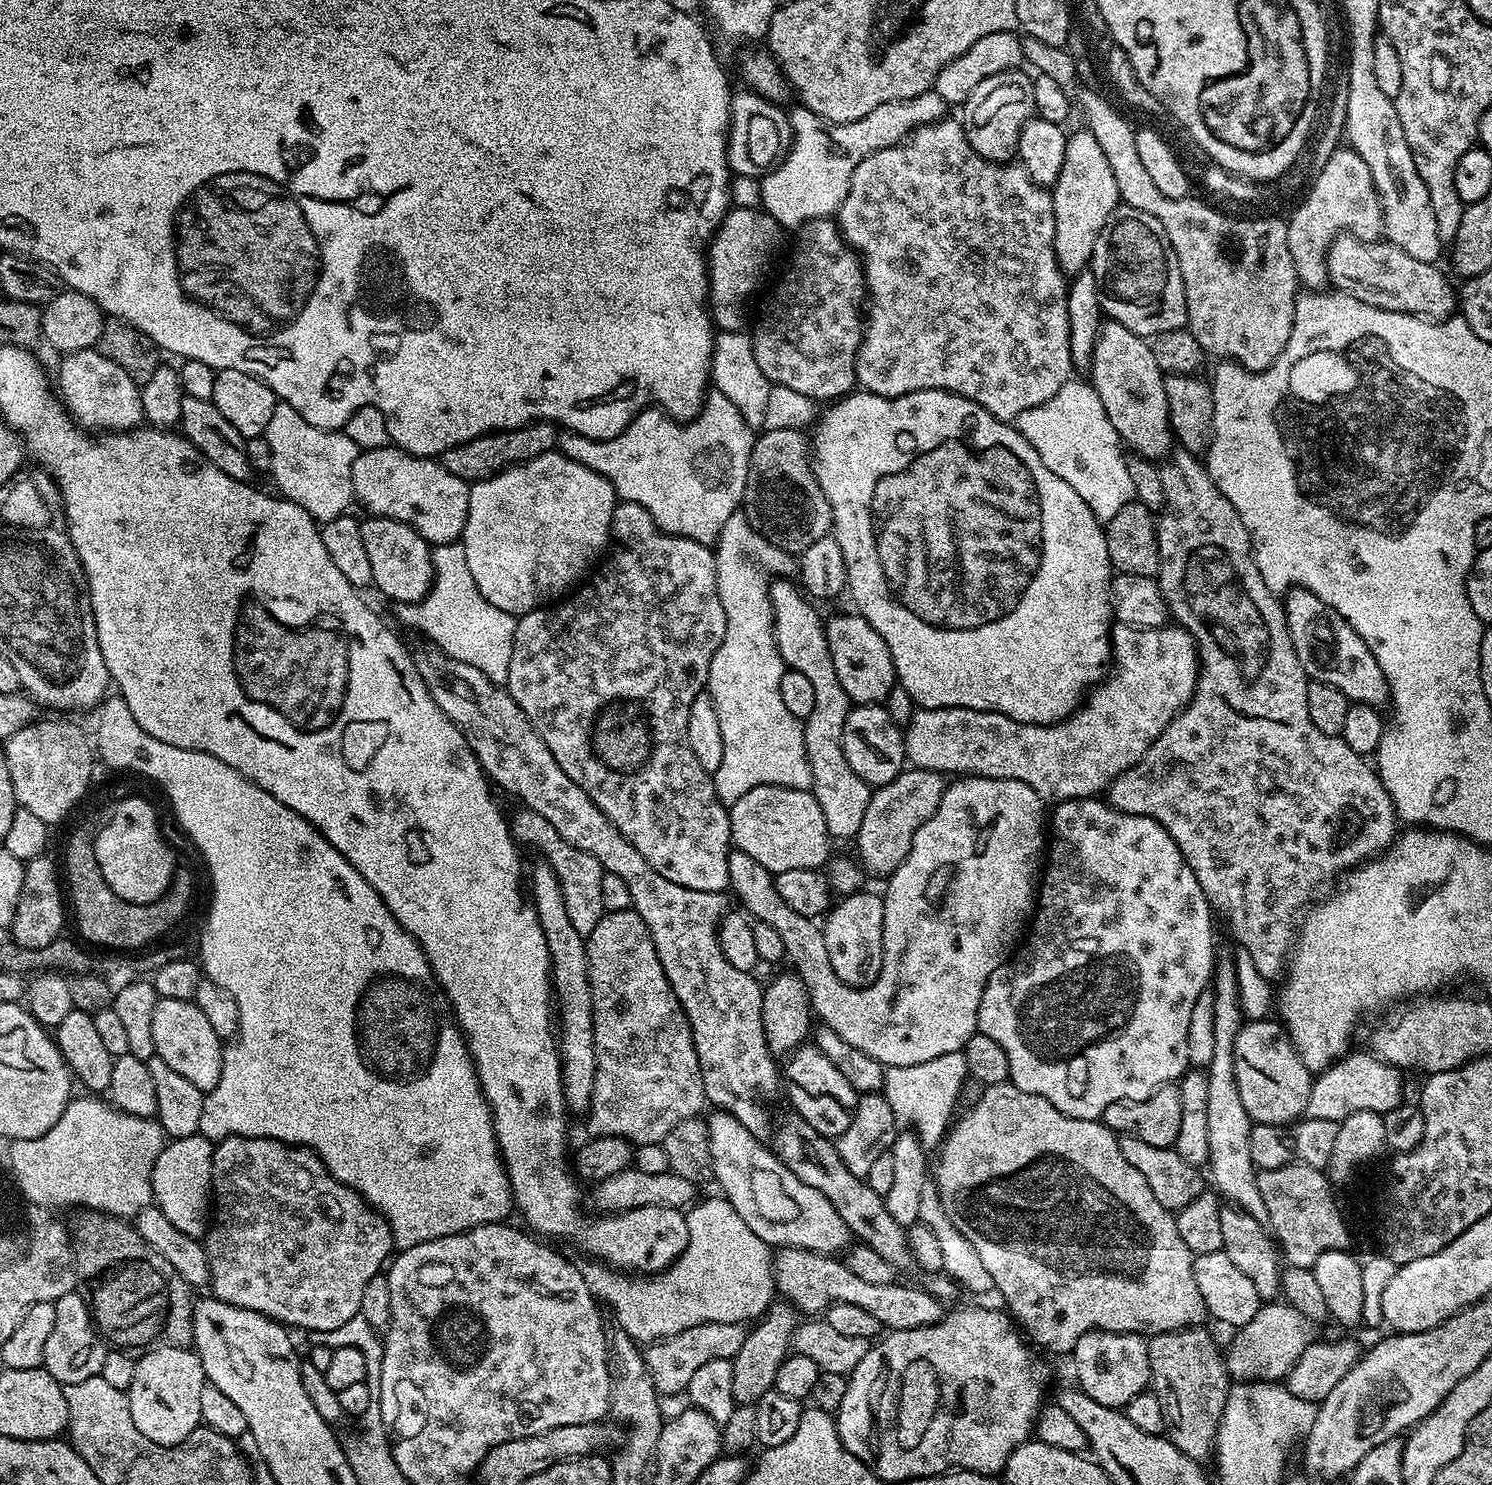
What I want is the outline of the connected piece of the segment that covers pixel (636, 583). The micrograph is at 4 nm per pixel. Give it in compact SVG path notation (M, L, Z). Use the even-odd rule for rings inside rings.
M620 500L616 505L612 519L612 540L620 543L620 549L616 553L613 551L595 569L596 577L594 572L591 579L579 585L575 594L551 606L525 612L517 619L506 687L542 738L542 742L546 742L550 754L554 754L554 762L558 762L558 766L562 766L562 770L566 770L566 774L570 774L570 778L574 778L574 782L578 782L578 786L586 790L586 794L600 807L602 814L606 814L606 818L610 818L610 822L618 826L630 846L634 846L634 850L638 850L638 854L646 858L651 868L658 870L662 878L670 878L670 882L678 882L678 886L686 886L690 890L724 892L729 887L728 853L732 844L729 809L718 798L711 775L702 770L702 766L698 766L698 758L694 758L694 750L690 750L690 742L686 738L690 706L694 706L694 698L705 691L710 662L718 646L722 646L722 638L726 638L726 610L722 610L722 602L718 598L716 553L707 544L663 532L645 508L629 500Z

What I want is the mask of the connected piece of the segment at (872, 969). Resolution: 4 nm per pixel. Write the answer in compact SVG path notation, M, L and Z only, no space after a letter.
M861 890L845 895L844 900L827 913L822 924L822 948L828 954L828 964L833 970L835 979L844 986L867 986L880 976L882 958L884 957L884 898L876 896L869 890Z

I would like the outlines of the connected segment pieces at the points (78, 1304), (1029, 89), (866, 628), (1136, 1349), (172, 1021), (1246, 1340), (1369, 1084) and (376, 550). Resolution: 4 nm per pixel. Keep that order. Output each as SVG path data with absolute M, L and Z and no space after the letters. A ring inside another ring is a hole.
M73 1290L62 1298L58 1298L55 1305L54 1330L50 1330L50 1338L46 1341L42 1367L61 1386L74 1382L86 1382L86 1378L100 1375L106 1344L100 1333L96 1331L96 1325L92 1323L88 1303L79 1291Z
M1009 70L999 72L974 86L974 90L968 92L962 105L962 123L964 125L964 137L982 154L982 158L997 162L1008 162L1016 156L1016 147L1022 126L1036 116L1034 106L1033 77L1027 76L1021 70Z
M851 615L827 617L824 625L826 642L834 658L838 682L842 682L842 690L846 690L853 705L883 704L892 687L898 683L890 646L882 642L882 634L878 634L878 630L874 630L874 626L870 626L864 616Z
M1087 1332L1078 1338L1070 1359L1076 1363L1078 1387L1102 1406L1123 1409L1151 1385L1148 1340L1132 1332Z
M182 998L157 999L154 1006L154 1050L156 1055L162 1058L162 1062L166 1062L166 1066L170 1066L170 1070L182 1074L182 1078L194 1082L194 1086L198 1086L198 1090L202 1090L206 1094L210 1090L214 1090L214 1086L218 1086L218 1078L222 1078L224 1049L222 1037L214 1034L214 1029L210 1027L206 1014L202 1014L202 1010L198 1010L198 1006L193 1001Z
M1267 1301L1260 1306L1257 1314L1254 1314L1246 1326L1237 1329L1229 1348L1225 1349L1227 1372L1236 1382L1281 1381L1315 1341L1315 1331L1315 1323L1285 1301Z
M1349 1051L1348 1055L1324 1069L1312 1081L1310 1102L1306 1102L1304 1116L1309 1120L1326 1118L1337 1122L1345 1120L1358 1110L1370 1110L1381 1114L1401 1107L1404 1100L1405 1073L1394 1064L1388 1064L1371 1051Z
M369 515L361 519L360 529L366 554L370 557L370 570L374 570L372 582L375 591L392 600L400 600L396 602L404 606L419 602L432 587L432 548L428 541L422 539L409 524L385 516Z

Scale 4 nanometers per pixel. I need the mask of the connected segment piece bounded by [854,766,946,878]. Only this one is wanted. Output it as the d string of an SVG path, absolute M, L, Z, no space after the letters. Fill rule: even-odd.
M905 767L903 772L886 786L875 789L866 806L866 814L862 817L862 826L854 838L854 845L860 851L859 863L865 873L887 878L902 866L906 854L910 854L910 846L914 842L914 834L938 810L938 802L942 802L942 794L946 780L941 773L931 772L925 768Z

